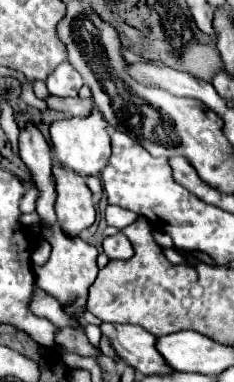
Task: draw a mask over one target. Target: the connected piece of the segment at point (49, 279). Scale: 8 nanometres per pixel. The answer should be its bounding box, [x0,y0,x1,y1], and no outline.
[33,226,97,314]

